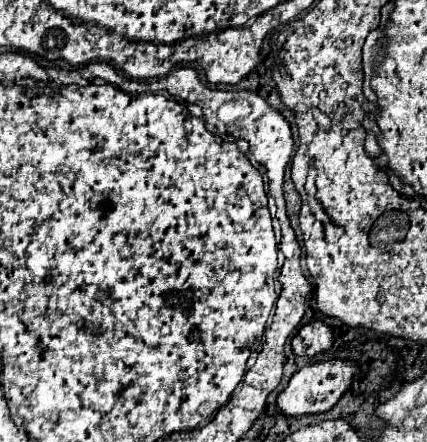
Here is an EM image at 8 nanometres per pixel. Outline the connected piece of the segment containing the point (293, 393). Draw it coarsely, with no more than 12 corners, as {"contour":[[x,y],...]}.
{"contour":[[353,361],[303,367],[277,397],[279,413],[329,411],[359,367]]}

